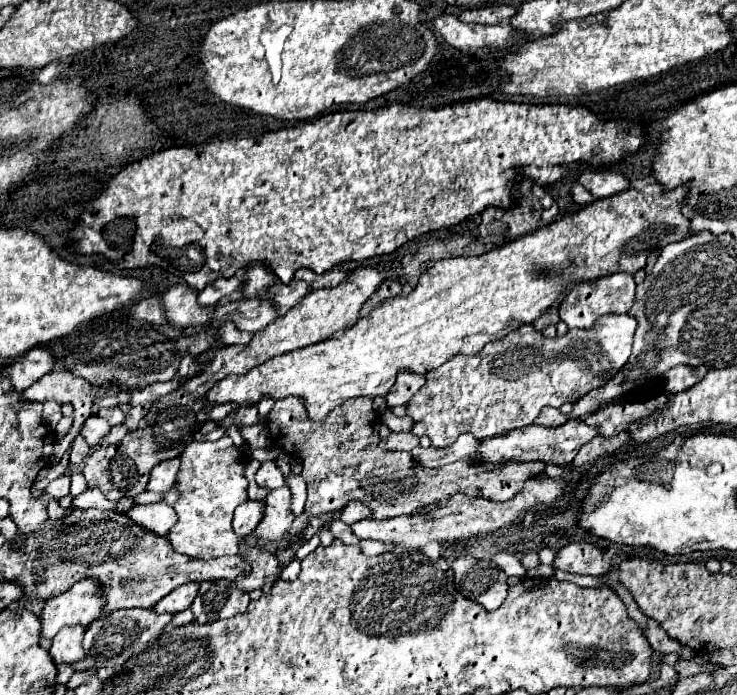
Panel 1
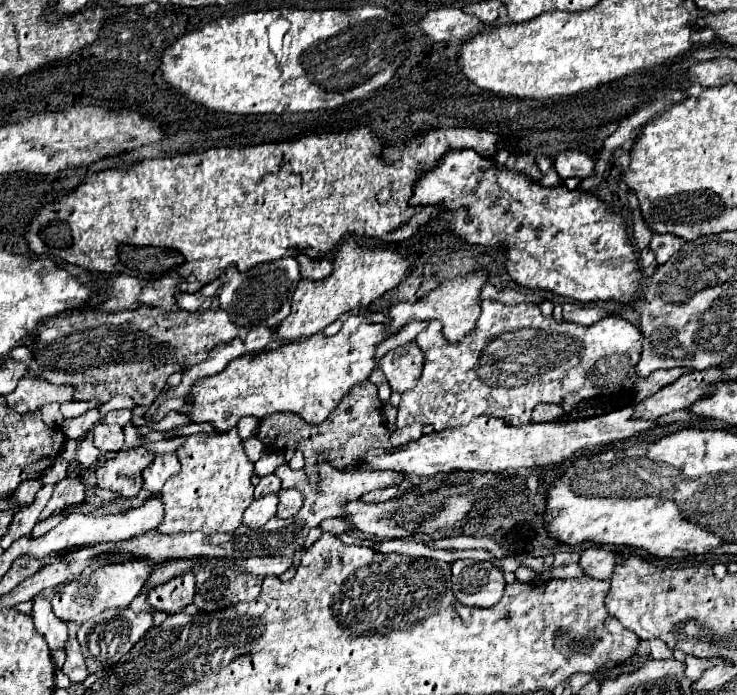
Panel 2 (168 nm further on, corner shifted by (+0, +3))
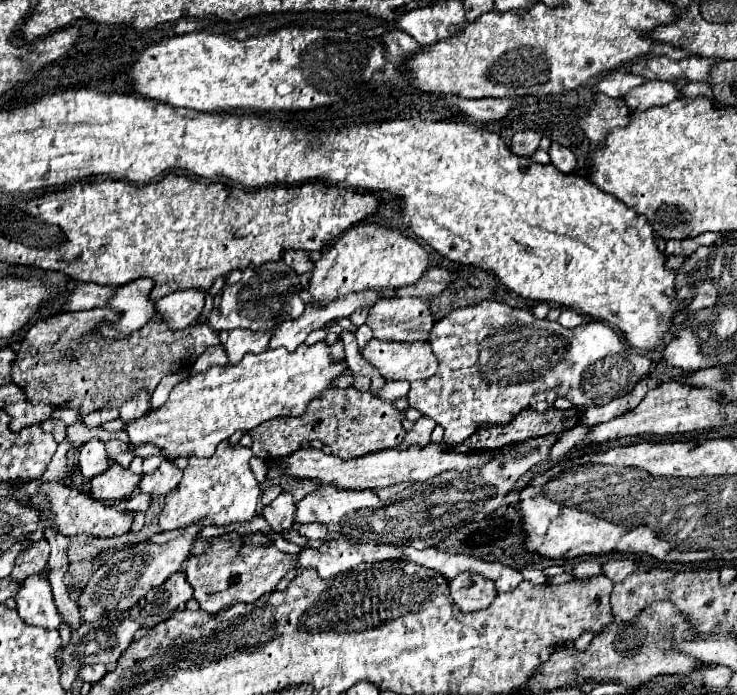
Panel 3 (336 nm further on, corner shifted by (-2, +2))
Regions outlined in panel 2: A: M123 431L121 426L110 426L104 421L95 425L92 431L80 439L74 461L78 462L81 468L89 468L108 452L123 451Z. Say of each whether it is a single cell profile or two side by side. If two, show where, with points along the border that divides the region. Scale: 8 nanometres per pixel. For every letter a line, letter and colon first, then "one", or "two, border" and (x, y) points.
A: two, border (92, 431), (93, 443), (102, 455)

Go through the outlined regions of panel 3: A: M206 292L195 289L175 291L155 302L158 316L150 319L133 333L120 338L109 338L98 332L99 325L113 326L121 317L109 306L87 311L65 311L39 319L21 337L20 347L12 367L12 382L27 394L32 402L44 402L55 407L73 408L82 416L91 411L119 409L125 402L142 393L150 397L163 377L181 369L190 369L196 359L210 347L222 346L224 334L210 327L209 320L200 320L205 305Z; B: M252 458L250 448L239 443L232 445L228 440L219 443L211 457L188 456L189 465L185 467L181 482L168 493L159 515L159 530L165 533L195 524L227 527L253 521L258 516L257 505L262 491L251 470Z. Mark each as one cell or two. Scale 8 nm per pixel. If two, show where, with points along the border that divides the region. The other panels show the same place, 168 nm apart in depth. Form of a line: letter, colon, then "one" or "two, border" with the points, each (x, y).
A: two, border (158, 314), (169, 324), (171, 329), (178, 329), (198, 319)
B: one

